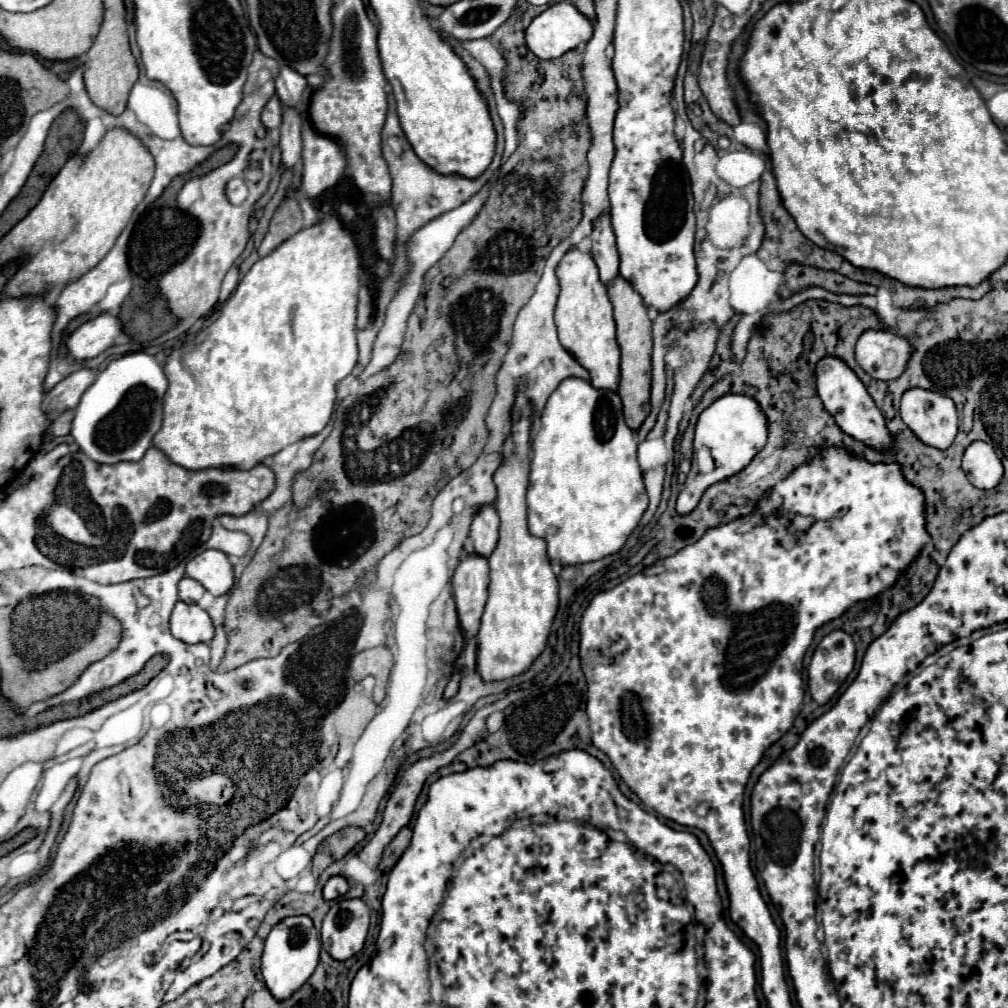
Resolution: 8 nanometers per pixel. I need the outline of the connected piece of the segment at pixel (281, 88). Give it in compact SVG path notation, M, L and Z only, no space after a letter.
M288 65L280 67L280 71L276 75L276 95L280 97L282 105L290 105L290 107L298 109L300 95L304 93L306 87L308 87L308 83L306 83L304 75L290 69Z

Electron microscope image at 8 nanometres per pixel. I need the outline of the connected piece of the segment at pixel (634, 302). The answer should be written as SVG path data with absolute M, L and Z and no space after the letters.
M620 275L612 279L608 285L608 295L614 305L614 319L616 319L616 341L620 347L620 385L618 395L622 387L622 405L624 405L624 417L630 429L638 429L642 421L648 415L650 409L650 355L652 355L652 321L646 313L646 305L642 297L632 289L632 285L622 279Z

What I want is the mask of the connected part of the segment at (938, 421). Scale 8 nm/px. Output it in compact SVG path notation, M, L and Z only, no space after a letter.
M908 389L902 395L902 405L900 405L900 415L904 419L904 423L912 429L912 433L922 439L926 445L932 445L936 449L948 449L956 437L958 431L958 413L956 413L956 405L954 401L938 391L930 391L930 389Z

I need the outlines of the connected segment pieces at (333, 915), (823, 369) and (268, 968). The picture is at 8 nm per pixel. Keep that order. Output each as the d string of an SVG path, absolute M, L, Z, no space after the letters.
M362 899L336 901L322 923L322 947L344 961L364 947L368 925L370 911Z
M826 355L816 365L816 387L818 395L826 407L826 411L836 419L840 429L852 435L856 441L862 441L874 449L890 449L890 433L886 433L886 423L880 409L874 405L866 387L858 379L858 375L838 357Z
M306 915L286 917L270 931L264 945L262 975L266 987L280 1001L290 997L290 993L294 993L294 989L300 989L314 973L318 965L318 957L320 957L320 939L318 939L318 931L312 925L312 919Z

